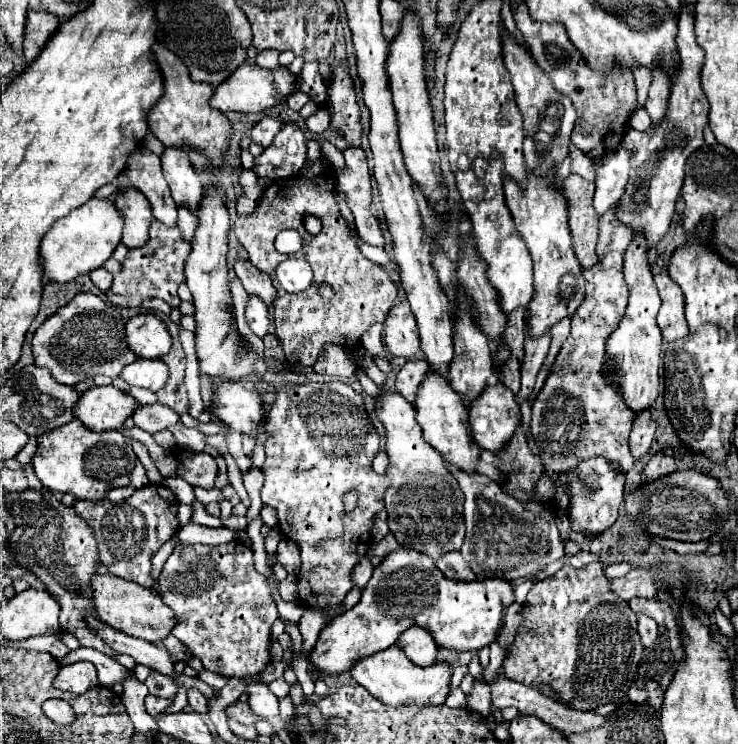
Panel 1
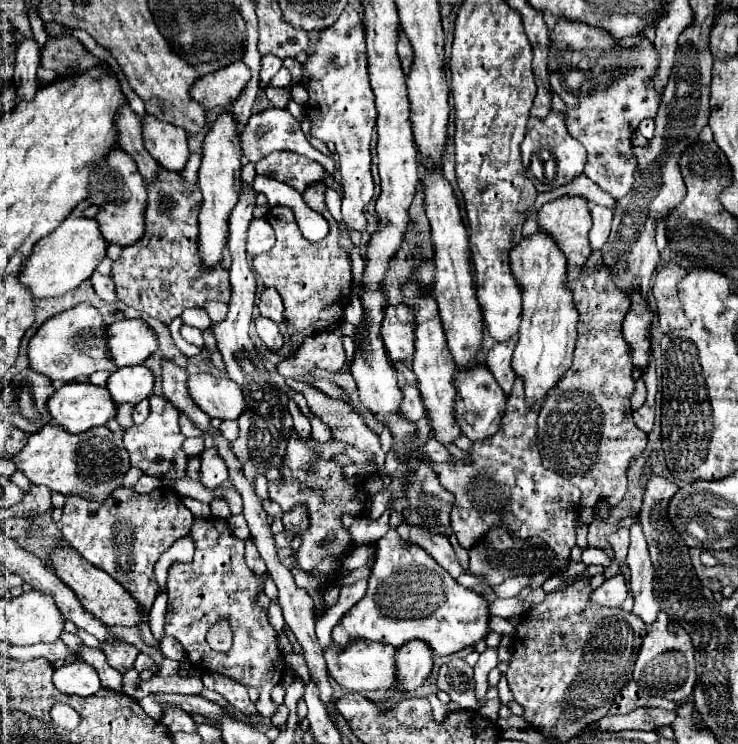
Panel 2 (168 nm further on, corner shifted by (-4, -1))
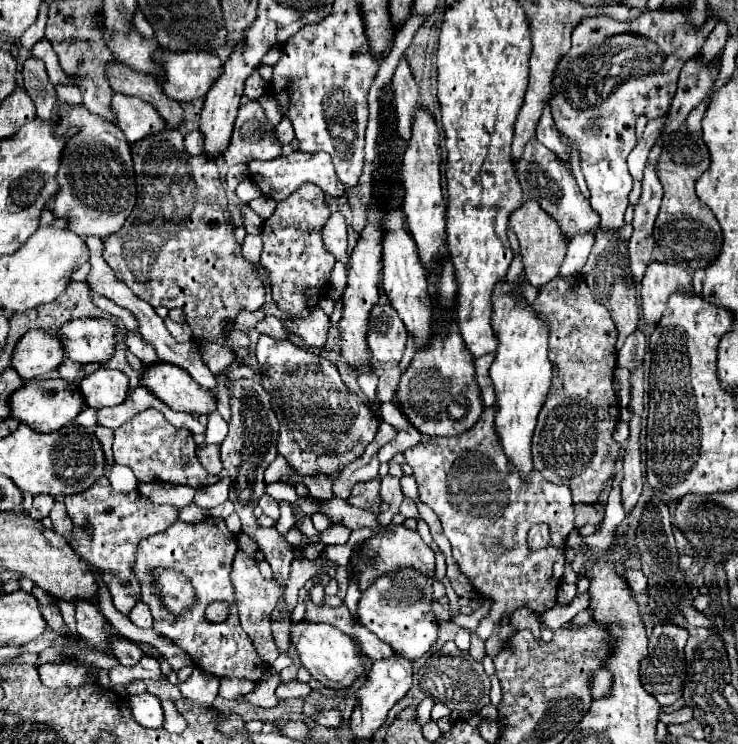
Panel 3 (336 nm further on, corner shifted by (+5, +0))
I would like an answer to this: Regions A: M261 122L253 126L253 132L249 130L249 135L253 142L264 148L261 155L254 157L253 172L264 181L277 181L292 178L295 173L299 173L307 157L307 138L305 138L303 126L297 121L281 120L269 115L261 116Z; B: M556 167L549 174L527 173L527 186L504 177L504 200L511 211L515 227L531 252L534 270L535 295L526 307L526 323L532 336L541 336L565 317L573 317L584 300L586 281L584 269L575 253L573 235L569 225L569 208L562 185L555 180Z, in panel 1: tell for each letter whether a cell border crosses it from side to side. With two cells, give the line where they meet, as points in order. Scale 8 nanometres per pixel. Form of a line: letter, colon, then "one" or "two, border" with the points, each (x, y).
A: two, border (282, 121), (270, 144), (264, 148)
B: one

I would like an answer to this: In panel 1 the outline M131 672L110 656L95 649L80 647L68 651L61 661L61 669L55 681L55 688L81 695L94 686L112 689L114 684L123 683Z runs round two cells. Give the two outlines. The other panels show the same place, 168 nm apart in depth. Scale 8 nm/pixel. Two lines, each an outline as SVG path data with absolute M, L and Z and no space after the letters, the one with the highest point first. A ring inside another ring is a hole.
M80 647L74 651L68 651L68 655L62 659L61 664L80 661L89 661L95 665L98 675L98 685L112 689L114 684L123 683L130 677L131 672L110 656L103 655L95 649Z
M89 661L61 664L53 684L58 690L81 695L98 685L97 669Z

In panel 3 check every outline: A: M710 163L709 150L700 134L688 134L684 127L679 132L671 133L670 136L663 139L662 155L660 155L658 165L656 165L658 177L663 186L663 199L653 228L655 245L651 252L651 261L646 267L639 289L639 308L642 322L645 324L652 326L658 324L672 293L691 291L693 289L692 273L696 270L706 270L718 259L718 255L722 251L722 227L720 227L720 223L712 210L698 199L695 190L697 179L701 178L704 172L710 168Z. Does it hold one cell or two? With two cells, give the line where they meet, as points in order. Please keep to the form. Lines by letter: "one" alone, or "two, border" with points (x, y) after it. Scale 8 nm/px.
A: two, border (651, 261), (657, 260), (677, 264), (686, 268), (691, 273)

